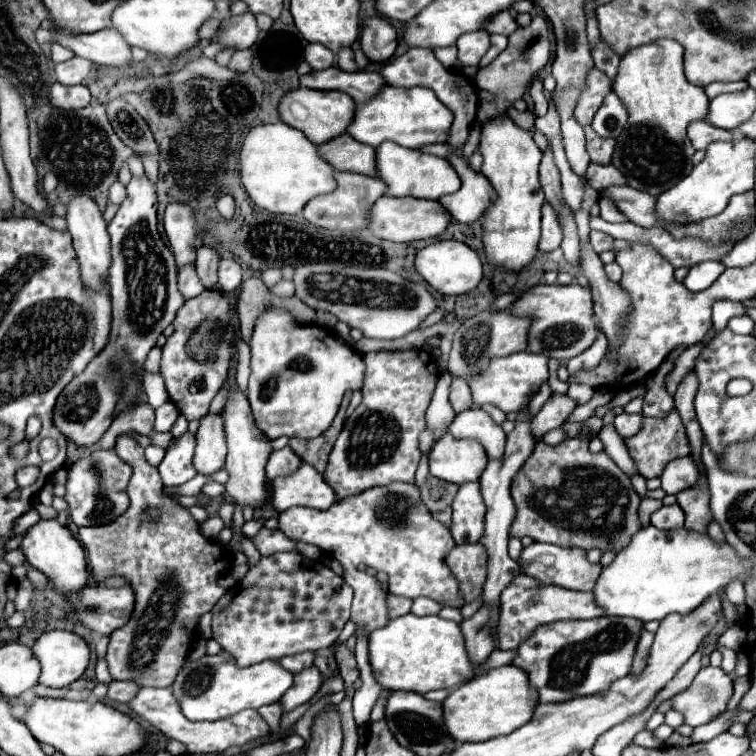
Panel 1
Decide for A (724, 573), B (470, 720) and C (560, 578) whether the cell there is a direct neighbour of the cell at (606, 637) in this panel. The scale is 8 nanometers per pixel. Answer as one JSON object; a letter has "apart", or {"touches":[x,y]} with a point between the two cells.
{"A":{"touches":[625,616]},"B":{"touches":[528,681]},"C":"apart"}

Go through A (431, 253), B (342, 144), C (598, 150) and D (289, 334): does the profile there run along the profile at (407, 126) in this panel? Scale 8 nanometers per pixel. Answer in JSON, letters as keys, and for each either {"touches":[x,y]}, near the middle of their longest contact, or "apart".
{"A":"apart","B":{"touches":[359,140]},"C":"apart","D":"apart"}

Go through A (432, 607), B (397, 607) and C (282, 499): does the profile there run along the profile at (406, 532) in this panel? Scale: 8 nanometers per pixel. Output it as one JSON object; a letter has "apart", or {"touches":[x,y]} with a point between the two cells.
{"A":{"touches":[428,598]},"B":{"touches":[400,596]},"C":{"touches":[309,507]}}

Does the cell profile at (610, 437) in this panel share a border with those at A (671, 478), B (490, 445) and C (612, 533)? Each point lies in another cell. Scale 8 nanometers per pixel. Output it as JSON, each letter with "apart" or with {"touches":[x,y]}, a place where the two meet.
{"A":"apart","B":"apart","C":{"touches":[616,463]}}

